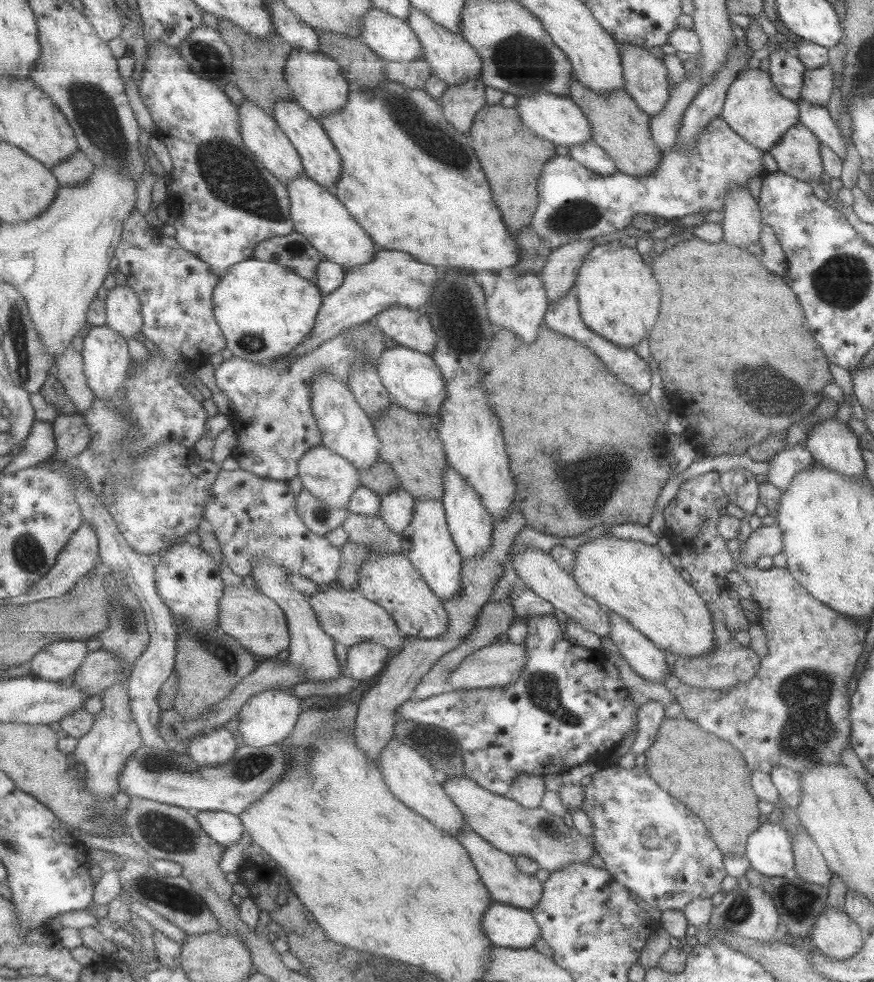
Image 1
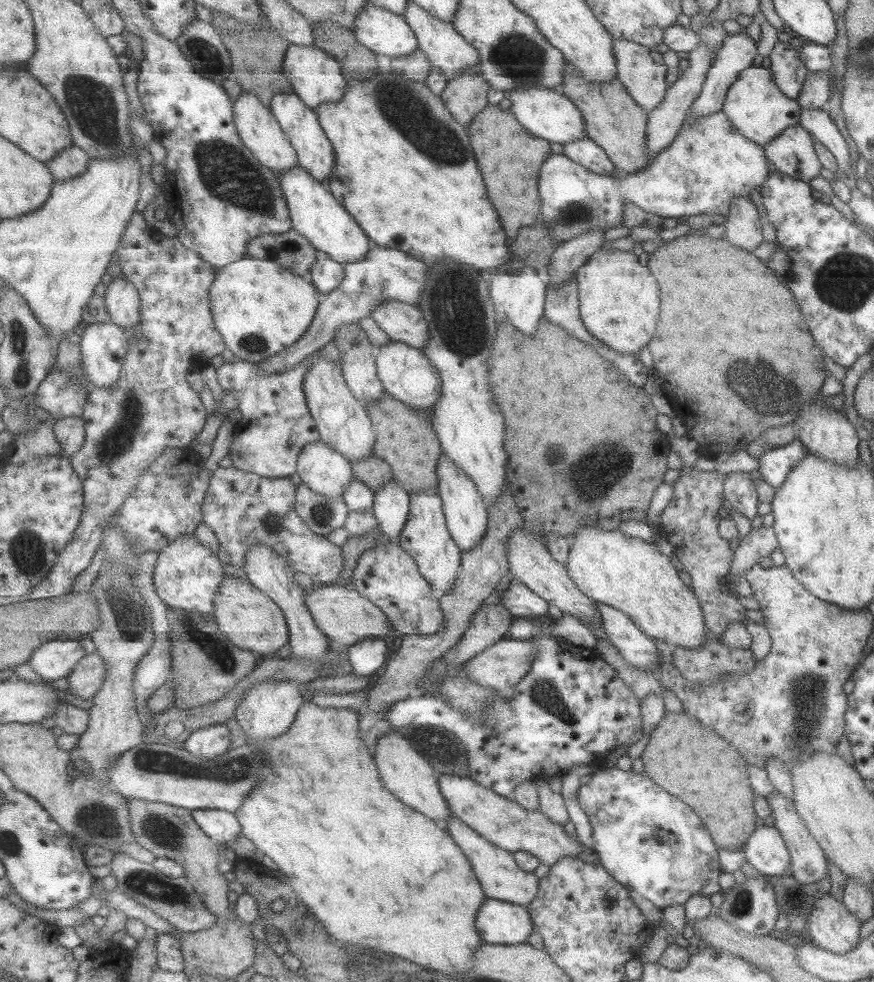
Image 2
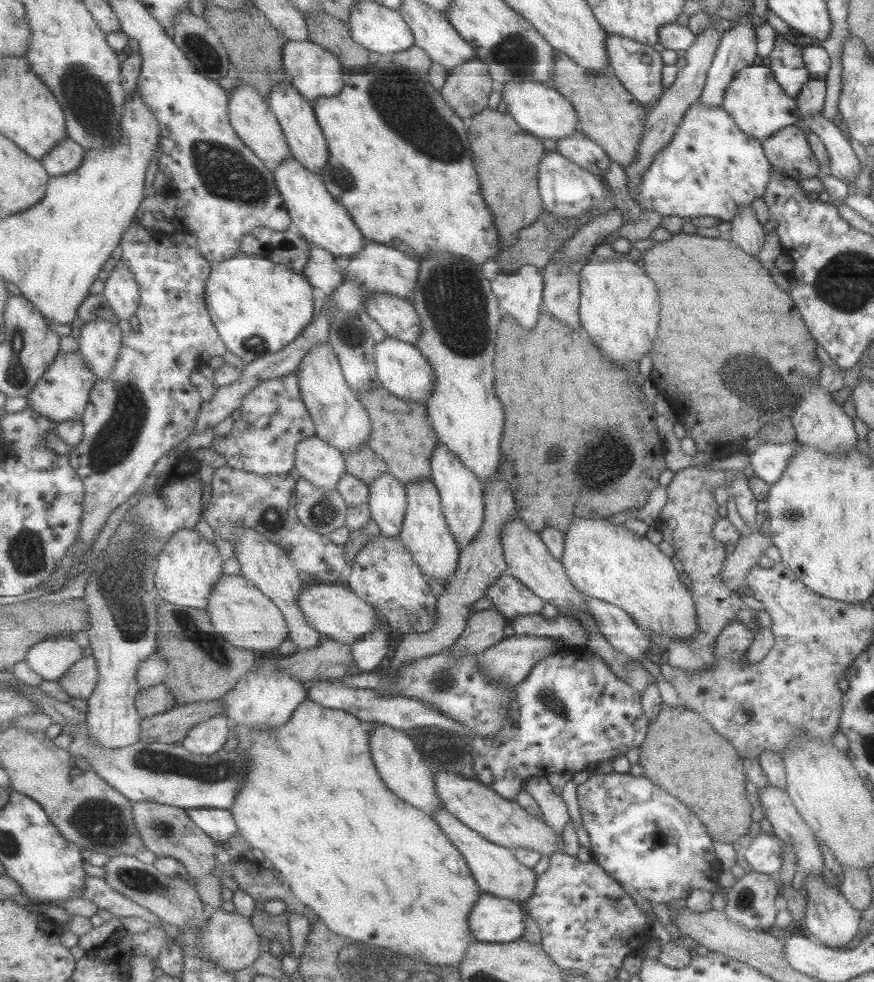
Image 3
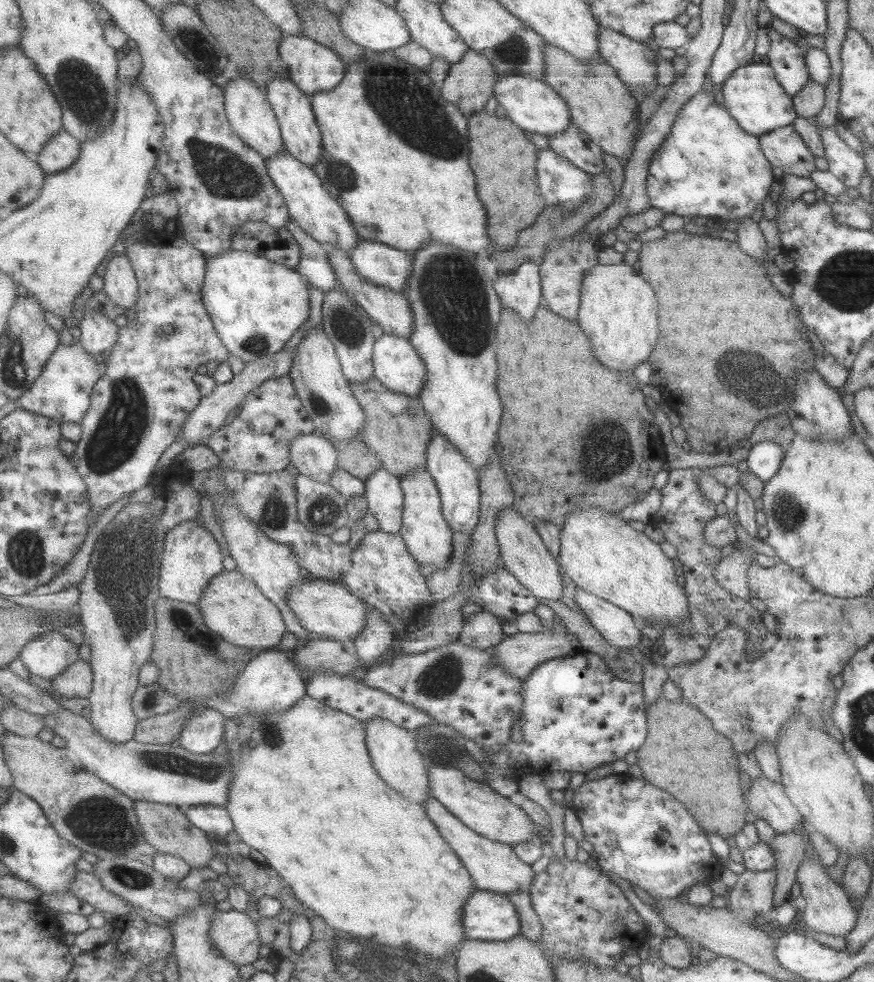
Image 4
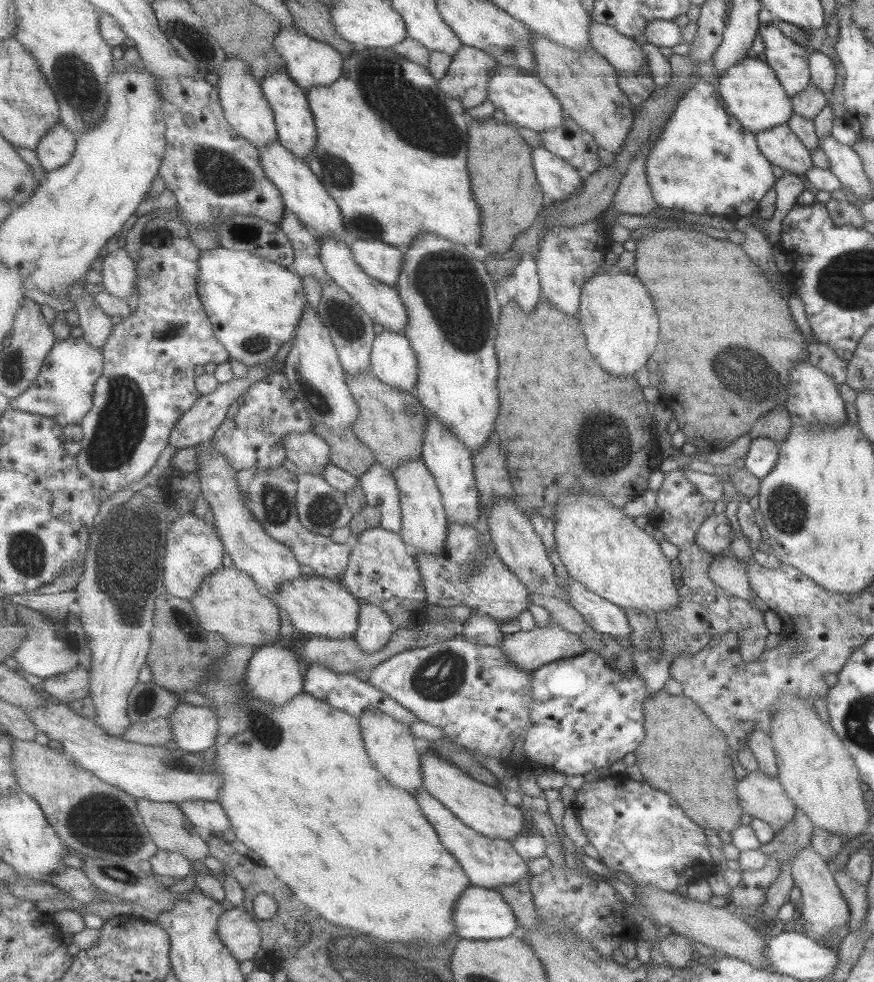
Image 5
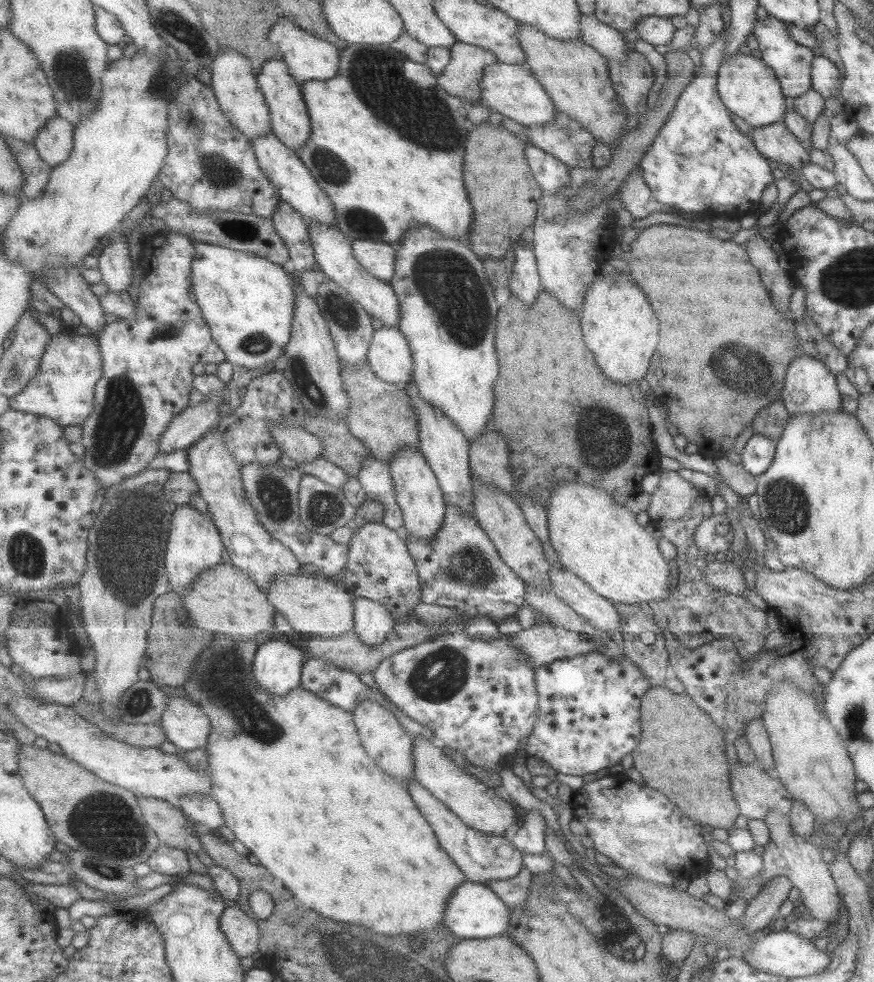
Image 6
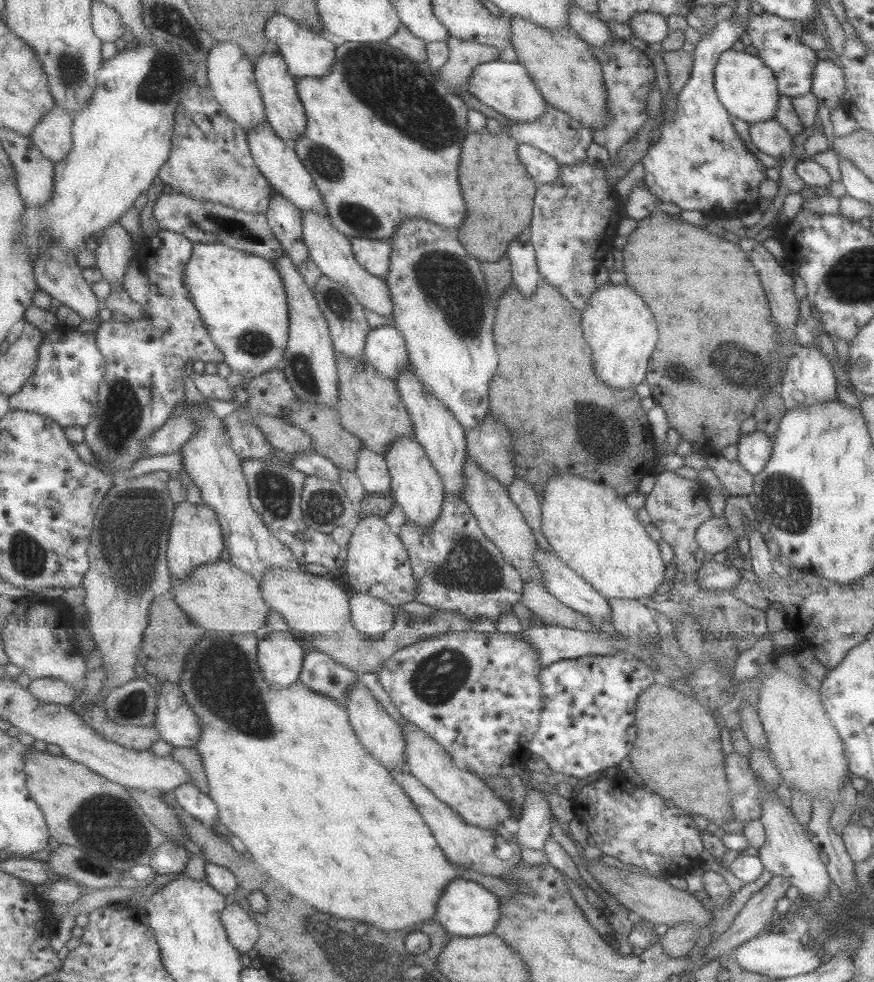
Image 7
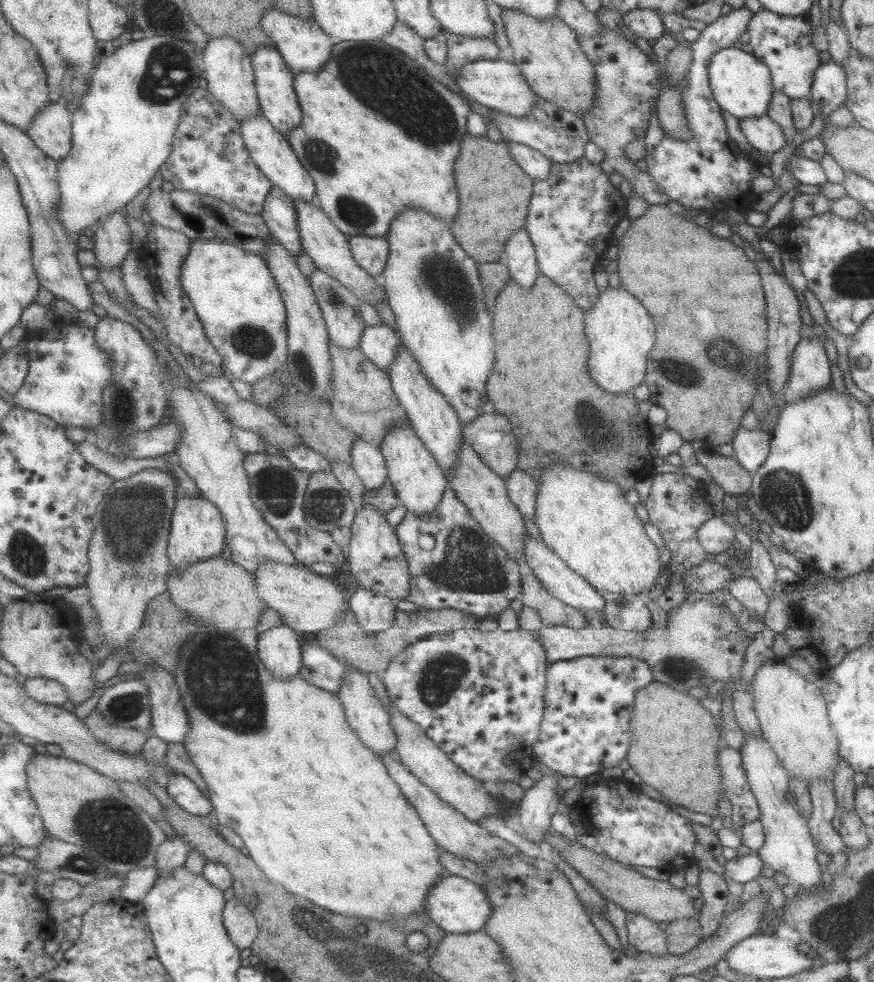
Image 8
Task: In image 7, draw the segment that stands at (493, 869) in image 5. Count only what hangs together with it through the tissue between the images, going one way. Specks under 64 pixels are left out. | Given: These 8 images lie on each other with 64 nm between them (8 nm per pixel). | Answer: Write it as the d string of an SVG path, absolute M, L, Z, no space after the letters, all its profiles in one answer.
M397 767L392 770L395 780L403 786L410 795L419 812L426 819L426 823L432 828L438 843L448 858L456 865L465 866L467 870L475 870L483 874L503 876L522 860L522 848L513 840L503 838L496 830L475 826L467 822L462 814L453 810L447 802L443 802L430 788L427 788L409 770Z

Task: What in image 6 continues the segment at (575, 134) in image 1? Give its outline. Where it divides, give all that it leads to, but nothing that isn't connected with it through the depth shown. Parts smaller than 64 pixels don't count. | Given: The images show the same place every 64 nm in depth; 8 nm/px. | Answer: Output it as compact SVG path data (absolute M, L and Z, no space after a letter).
M498 60L495 64L485 67L480 83L483 102L491 110L524 127L545 125L557 120L559 110L555 107L555 101L527 64L511 64Z

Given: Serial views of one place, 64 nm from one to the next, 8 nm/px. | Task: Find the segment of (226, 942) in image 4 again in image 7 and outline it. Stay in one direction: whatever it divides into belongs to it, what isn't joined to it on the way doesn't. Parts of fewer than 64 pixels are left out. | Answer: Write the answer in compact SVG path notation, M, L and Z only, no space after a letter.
M230 900L222 919L230 941L242 954L254 948L261 936L261 925L243 905Z

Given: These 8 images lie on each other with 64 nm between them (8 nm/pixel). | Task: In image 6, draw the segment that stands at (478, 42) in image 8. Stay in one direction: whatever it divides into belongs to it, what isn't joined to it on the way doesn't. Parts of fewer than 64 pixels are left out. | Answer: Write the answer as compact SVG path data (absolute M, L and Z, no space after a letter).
M457 41L450 48L450 63L435 79L449 94L462 98L468 106L475 99L482 100L481 81L486 66L495 64L498 56L482 46Z

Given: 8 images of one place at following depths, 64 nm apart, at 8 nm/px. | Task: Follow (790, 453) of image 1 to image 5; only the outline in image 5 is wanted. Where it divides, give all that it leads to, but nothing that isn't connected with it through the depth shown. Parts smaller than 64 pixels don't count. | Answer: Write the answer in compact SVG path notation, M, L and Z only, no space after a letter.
M767 437L750 439L750 443L743 457L743 466L758 479L770 472L774 466L778 452L778 445Z

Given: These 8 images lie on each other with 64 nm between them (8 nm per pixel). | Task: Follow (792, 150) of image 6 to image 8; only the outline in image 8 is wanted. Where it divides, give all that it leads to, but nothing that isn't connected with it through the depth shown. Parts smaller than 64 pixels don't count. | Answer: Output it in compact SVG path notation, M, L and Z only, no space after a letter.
M766 115L739 119L739 129L745 135L747 143L759 154L769 156L786 144L780 126L775 125Z

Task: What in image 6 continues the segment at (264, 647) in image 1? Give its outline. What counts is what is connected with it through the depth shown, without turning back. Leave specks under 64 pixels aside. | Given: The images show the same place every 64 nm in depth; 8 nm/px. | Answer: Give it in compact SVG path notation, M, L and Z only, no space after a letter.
M221 563L204 570L181 596L189 610L192 621L197 627L210 631L213 634L231 634L233 638L255 639L262 641L261 634L273 638L277 633L273 625L273 616L277 613L275 606L271 605L267 594L261 590L247 571L229 563Z

